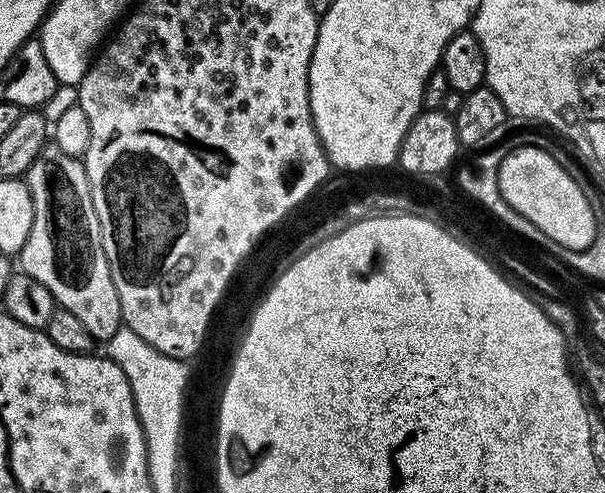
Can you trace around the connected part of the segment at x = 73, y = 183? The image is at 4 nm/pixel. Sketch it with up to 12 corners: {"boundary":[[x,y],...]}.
{"boundary":[[82,161],[28,168],[22,273],[110,343],[123,313]]}

